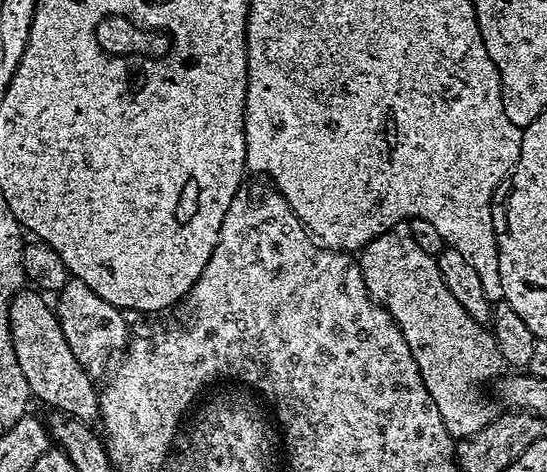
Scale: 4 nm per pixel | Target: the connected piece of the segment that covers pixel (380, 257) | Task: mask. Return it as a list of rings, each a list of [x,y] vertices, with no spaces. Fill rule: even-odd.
[[[398,233],[381,234],[362,247],[360,265],[364,282],[370,297],[390,311],[394,323],[400,328],[400,332],[404,332],[404,340],[408,340],[408,348],[412,348],[412,356],[420,368],[420,376],[436,408],[440,408],[440,416],[448,432],[456,440],[461,440],[480,432],[496,417],[496,410],[490,407],[489,400],[482,395],[482,385],[498,374],[498,347],[494,345],[494,335],[489,329],[470,316],[460,304],[460,300],[456,300],[456,296],[448,292],[448,284],[444,284],[440,276],[437,257],[423,252],[410,238],[409,233]]]

